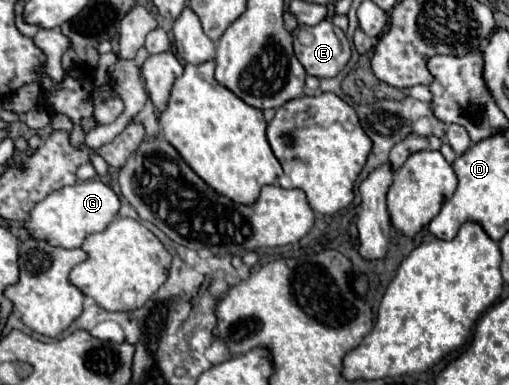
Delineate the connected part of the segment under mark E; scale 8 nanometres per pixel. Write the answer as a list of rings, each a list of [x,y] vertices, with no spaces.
[[[329,20],[317,26],[297,26],[297,30],[293,30],[293,46],[305,72],[317,78],[337,76],[351,58],[345,32]]]

